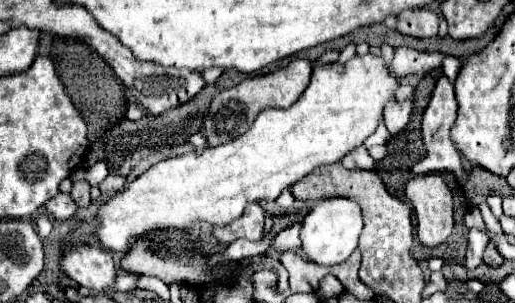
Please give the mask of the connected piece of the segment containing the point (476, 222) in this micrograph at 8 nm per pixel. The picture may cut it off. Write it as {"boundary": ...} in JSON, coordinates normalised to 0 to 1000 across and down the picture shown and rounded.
{"boundary":[[[915,680],[903,710],[903,743],[915,752],[928,752],[940,762],[948,785],[955,782],[955,769],[946,756],[942,733],[936,719],[934,700],[926,680]]]}

